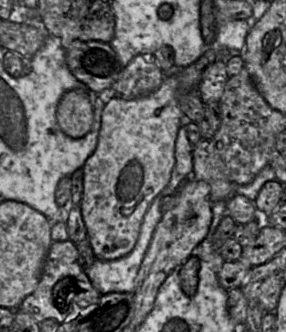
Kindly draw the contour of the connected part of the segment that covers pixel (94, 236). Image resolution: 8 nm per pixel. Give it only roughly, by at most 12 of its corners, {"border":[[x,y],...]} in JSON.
{"border":[[209,49],[105,104],[79,204],[96,259],[134,248]]}

